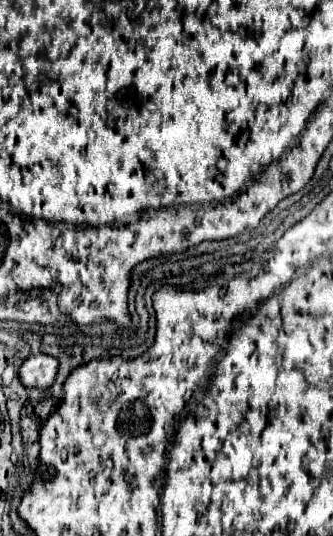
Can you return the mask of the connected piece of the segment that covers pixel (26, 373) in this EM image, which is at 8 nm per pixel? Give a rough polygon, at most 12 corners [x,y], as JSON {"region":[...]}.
{"region":[[28,355],[18,369],[26,387],[46,391],[58,373],[58,359]]}

